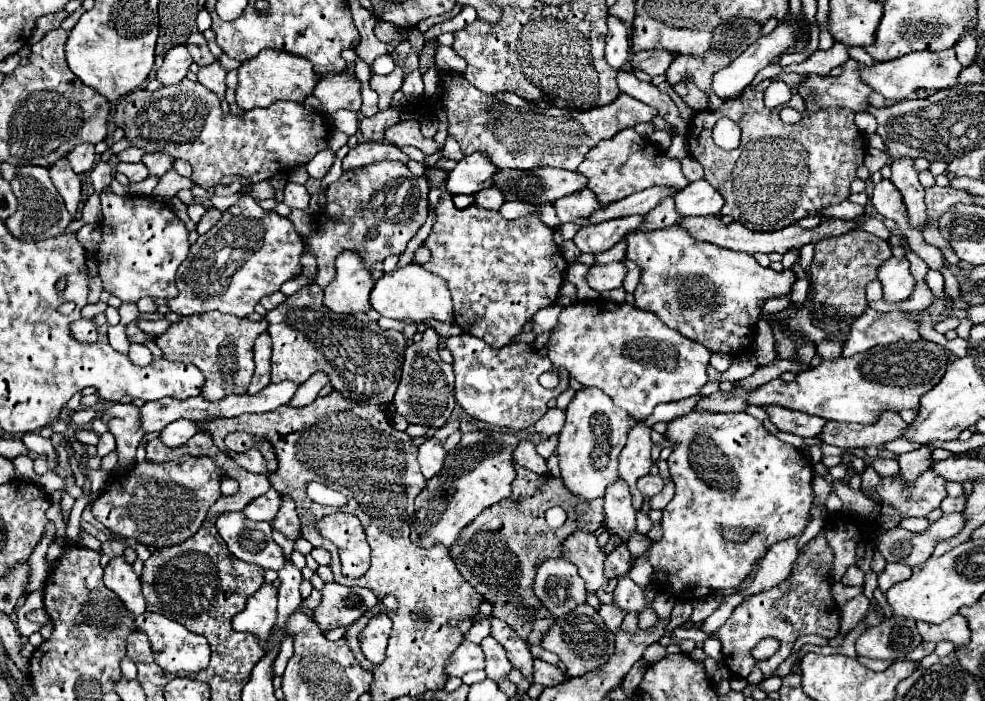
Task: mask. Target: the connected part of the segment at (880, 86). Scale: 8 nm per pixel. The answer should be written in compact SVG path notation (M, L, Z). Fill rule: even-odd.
M940 50L940 52L914 52L906 54L902 58L896 58L894 62L876 62L872 68L862 66L862 74L866 74L866 82L874 86L876 92L880 92L888 100L906 100L914 90L926 88L926 90L942 90L956 84L956 78L962 70L962 64L958 62L954 50Z

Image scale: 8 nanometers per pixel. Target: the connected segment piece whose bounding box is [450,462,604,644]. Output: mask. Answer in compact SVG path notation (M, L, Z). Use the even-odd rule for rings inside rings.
M516 462L514 470L516 478L512 482L512 496L504 502L488 506L478 518L474 518L474 522L462 530L458 542L450 546L450 554L460 574L478 592L482 592L484 600L492 604L492 616L508 622L524 642L540 644L540 638L552 626L554 616L546 612L542 604L538 604L538 598L532 592L536 568L546 558L562 556L562 540L568 538L578 526L582 526L586 532L600 528L604 520L604 498L586 502L580 496L572 494L560 478L530 472ZM520 496L524 498L522 504L518 504ZM552 506L560 506L568 514L566 524L556 530L552 530L544 518L544 512Z

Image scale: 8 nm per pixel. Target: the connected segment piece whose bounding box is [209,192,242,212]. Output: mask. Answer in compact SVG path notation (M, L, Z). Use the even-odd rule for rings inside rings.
M239 192L227 197L217 196L214 194L209 197L209 200L212 202L215 208L218 208L218 210L224 212L228 210L228 208L236 204L236 202L238 202L241 197L242 195Z

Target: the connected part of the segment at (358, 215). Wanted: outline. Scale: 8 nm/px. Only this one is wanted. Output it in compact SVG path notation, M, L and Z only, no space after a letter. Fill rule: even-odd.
M374 162L358 170L344 170L340 180L326 188L326 204L318 214L316 230L306 238L304 252L314 254L318 264L314 284L318 284L324 290L334 280L334 258L344 250L356 252L366 268L372 268L376 262L382 262L392 254L400 256L428 216L428 190L428 180L424 176L412 174L408 166L402 162Z

